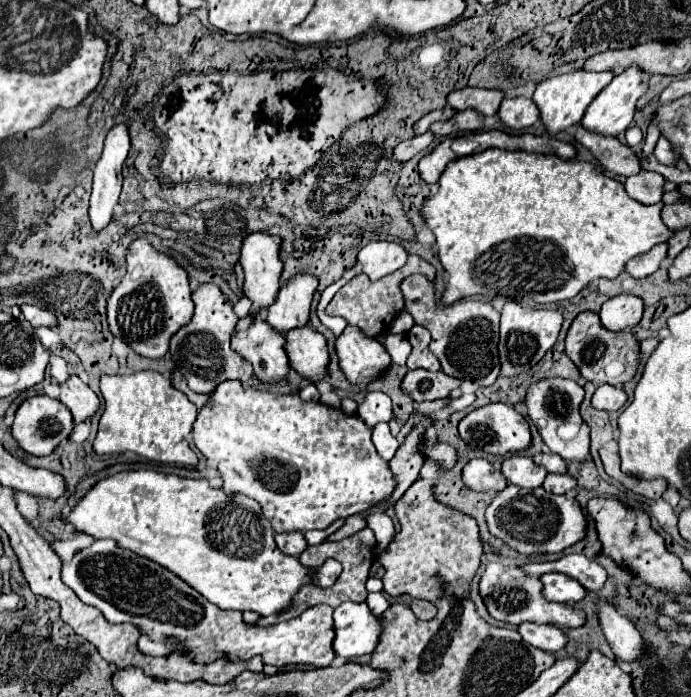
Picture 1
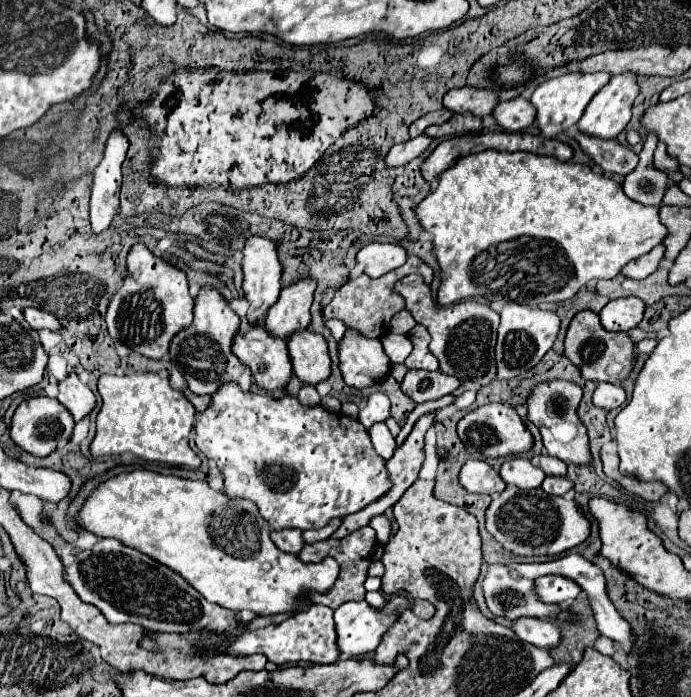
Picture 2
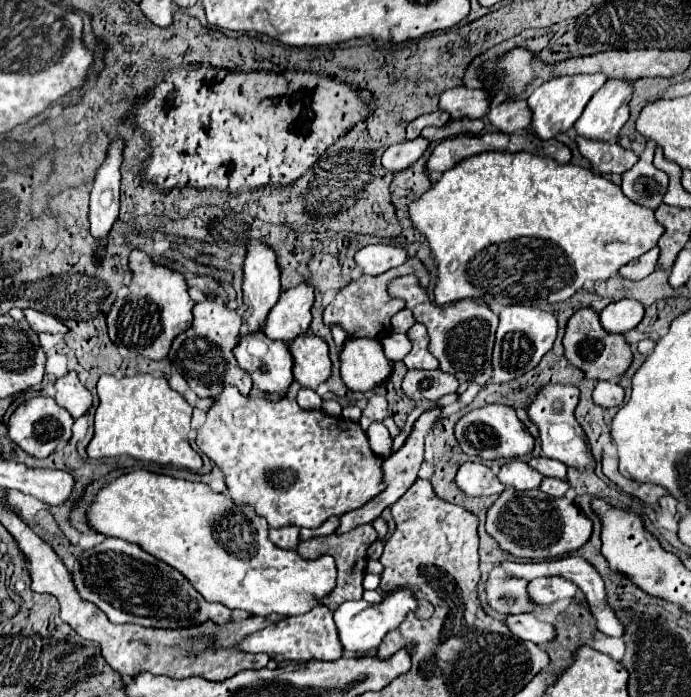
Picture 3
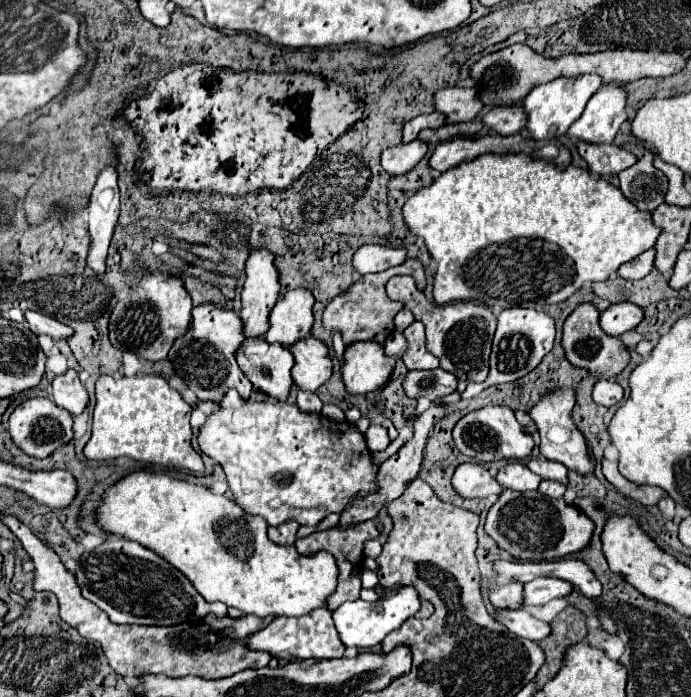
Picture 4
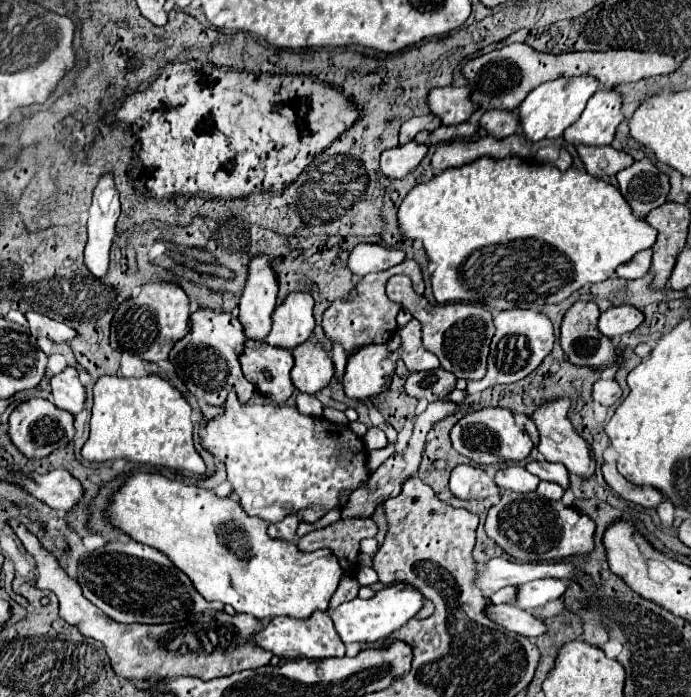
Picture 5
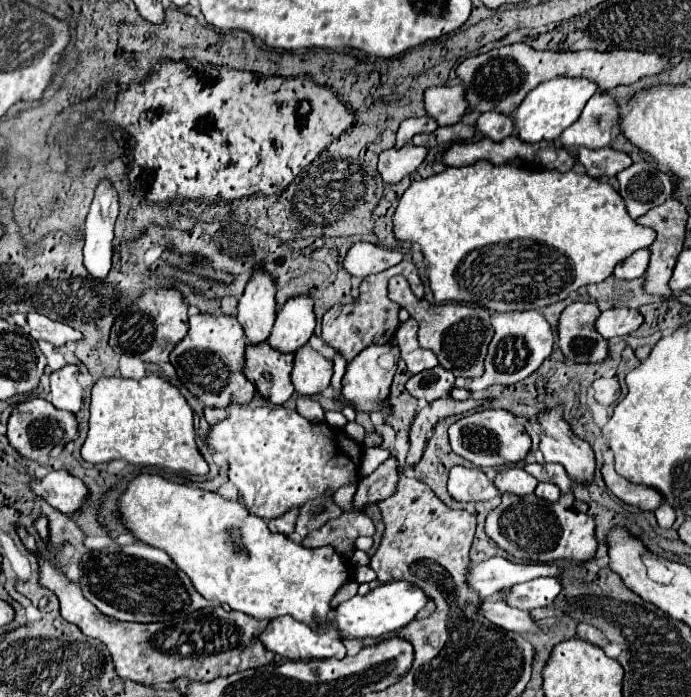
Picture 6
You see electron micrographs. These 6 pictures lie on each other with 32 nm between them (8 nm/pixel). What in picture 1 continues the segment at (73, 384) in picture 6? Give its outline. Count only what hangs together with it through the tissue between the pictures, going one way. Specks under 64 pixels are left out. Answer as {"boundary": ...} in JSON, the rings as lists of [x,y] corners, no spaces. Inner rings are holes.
{"boundary":[[[72,376],[64,384],[60,384],[58,400],[72,412],[72,418],[76,424],[90,420],[100,408],[100,398],[78,376]]]}

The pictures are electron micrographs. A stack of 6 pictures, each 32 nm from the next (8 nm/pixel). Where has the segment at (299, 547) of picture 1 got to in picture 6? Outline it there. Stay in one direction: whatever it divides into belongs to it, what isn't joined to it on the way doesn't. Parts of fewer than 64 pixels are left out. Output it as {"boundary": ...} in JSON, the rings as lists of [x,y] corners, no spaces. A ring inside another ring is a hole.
{"boundary":[[[290,510],[290,512],[286,512],[282,518],[268,520],[268,528],[270,528],[270,532],[274,532],[274,534],[292,536],[294,526],[296,526],[296,518],[298,518],[298,510]]]}

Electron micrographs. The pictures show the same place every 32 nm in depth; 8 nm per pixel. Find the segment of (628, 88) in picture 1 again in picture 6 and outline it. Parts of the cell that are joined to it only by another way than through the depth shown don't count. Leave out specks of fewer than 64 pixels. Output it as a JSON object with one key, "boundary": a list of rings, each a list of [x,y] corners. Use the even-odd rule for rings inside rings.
{"boundary":[[[598,90],[596,96],[592,96],[592,100],[588,100],[584,112],[580,114],[580,118],[576,120],[576,124],[572,124],[572,128],[566,128],[564,134],[560,136],[562,146],[586,146],[586,148],[604,148],[610,144],[612,140],[612,130],[616,128],[616,124],[620,122],[620,110],[616,104],[616,98],[610,96],[608,92]]]}

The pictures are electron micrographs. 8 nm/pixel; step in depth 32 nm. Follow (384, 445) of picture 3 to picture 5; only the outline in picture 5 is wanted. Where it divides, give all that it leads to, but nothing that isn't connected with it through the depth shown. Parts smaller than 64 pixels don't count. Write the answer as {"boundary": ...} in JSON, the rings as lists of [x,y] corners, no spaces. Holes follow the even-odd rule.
{"boundary":[[[372,426],[372,428],[366,432],[366,436],[364,436],[364,444],[366,444],[368,450],[386,448],[386,434],[384,434],[380,428]]]}

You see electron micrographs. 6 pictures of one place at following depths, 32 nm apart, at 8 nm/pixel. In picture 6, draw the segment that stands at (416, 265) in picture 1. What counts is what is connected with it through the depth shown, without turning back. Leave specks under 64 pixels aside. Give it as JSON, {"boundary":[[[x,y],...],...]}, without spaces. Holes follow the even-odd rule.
{"boundary":[[[402,260],[400,264],[380,272],[380,274],[372,274],[372,276],[366,276],[360,284],[360,294],[358,298],[352,302],[352,304],[336,304],[332,306],[324,318],[322,318],[322,338],[334,348],[334,350],[340,350],[346,358],[346,362],[350,362],[358,352],[362,352],[366,346],[370,344],[388,344],[398,328],[398,312],[400,312],[400,306],[396,302],[392,302],[388,298],[388,280],[396,274],[402,274],[408,278],[410,286],[412,286],[412,292],[416,296],[424,296],[424,284],[418,276],[418,268],[414,266],[414,262],[410,260]],[[364,288],[370,290],[370,296],[366,300],[364,296]],[[378,290],[378,292],[376,292]]]}

